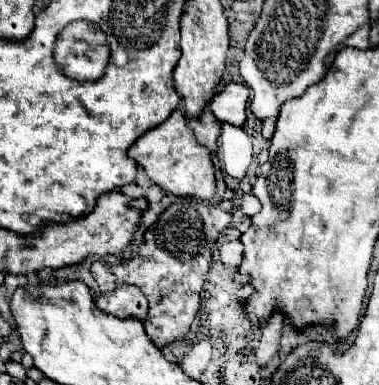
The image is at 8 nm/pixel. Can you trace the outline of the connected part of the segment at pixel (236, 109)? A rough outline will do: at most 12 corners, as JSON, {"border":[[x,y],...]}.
{"border":[[228,84],[210,102],[220,122],[244,126],[248,88]]}

